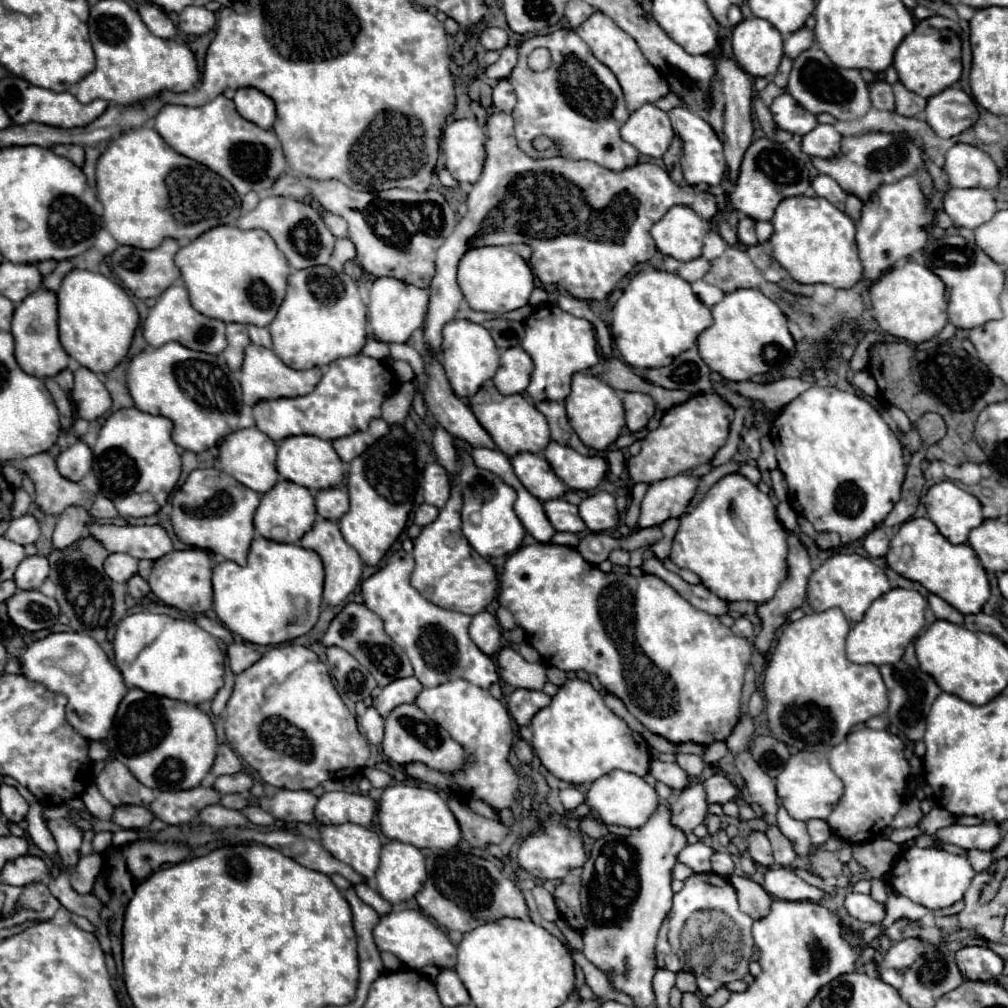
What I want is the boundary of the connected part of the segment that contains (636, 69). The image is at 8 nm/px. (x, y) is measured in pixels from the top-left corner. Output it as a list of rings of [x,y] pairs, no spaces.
[[[593,13],[575,31],[591,47],[593,55],[615,73],[615,77],[617,77],[617,81],[625,93],[625,101],[627,101],[629,111],[635,111],[645,103],[655,103],[669,93],[667,81],[663,81],[659,71],[643,57],[635,39],[631,35],[623,33],[623,29],[619,29],[605,13]]]

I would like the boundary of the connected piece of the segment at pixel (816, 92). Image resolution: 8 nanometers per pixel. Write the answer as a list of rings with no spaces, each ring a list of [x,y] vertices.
[[[811,47],[803,51],[795,61],[787,83],[787,93],[795,97],[799,105],[803,105],[809,113],[829,113],[837,121],[855,121],[863,117],[871,109],[869,87],[863,81],[859,69],[843,69],[829,61],[829,57],[819,49]]]

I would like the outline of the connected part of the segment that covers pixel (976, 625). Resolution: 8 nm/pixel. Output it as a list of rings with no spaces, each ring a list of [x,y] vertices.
[[[985,613],[967,615],[963,627],[969,631],[983,631],[983,633],[991,633],[991,635],[1001,635],[1005,631],[1005,627],[995,617],[985,615]]]

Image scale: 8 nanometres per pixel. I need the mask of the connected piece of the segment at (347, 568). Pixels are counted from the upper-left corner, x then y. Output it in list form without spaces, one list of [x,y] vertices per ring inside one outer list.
[[[317,519],[315,525],[311,527],[311,531],[307,531],[301,539],[301,545],[305,549],[313,549],[319,553],[323,565],[325,565],[325,591],[323,591],[323,601],[329,605],[339,605],[341,601],[345,601],[355,587],[361,581],[361,567],[363,561],[359,557],[359,553],[343,539],[339,525],[335,521],[327,521],[327,519]]]

